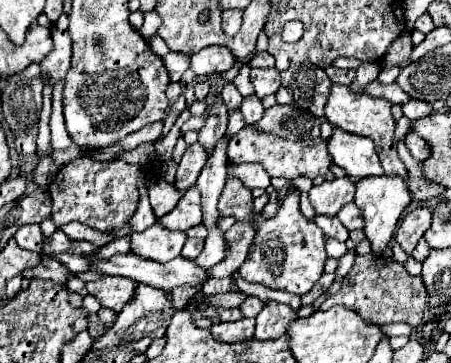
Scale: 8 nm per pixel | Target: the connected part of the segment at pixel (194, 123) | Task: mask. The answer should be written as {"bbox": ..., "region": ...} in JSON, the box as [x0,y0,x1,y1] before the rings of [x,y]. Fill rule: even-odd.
{"bbox":[181,107,209,133],"region":[[[209,107],[205,109],[205,113],[203,113],[201,117],[189,117],[189,121],[185,121],[185,123],[183,123],[183,127],[181,127],[181,133],[189,131],[189,129],[195,129],[195,131],[199,131],[199,129],[205,125],[205,121],[207,121],[207,115],[209,115]]]}

